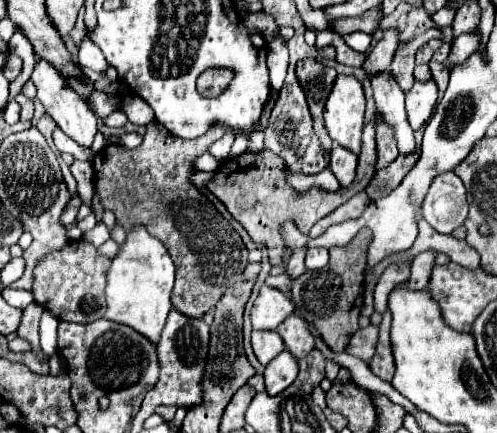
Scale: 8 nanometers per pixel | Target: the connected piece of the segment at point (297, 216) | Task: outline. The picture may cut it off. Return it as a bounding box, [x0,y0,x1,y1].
[207,120,375,266]

